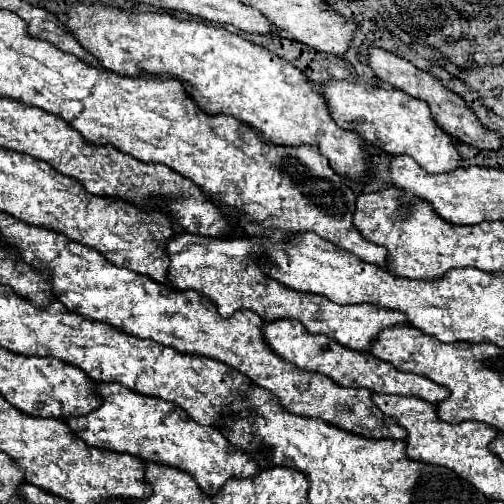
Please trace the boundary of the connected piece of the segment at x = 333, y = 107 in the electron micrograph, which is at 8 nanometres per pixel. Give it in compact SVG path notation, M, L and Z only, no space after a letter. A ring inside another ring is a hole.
M329 81L321 87L321 93L339 127L357 131L369 145L385 149L387 155L411 155L429 173L447 173L461 167L461 155L455 147L457 141L449 133L443 133L425 101L393 87L353 85L347 81ZM357 119L363 119L363 123L357 123Z

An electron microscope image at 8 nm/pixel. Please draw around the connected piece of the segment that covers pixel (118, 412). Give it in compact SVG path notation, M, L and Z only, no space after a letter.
M119 383L97 385L103 405L85 417L67 417L65 423L87 445L129 453L145 461L163 463L187 471L207 495L217 495L231 477L255 477L261 469L257 463L231 445L215 427L199 425L171 401L147 397L125 389Z

